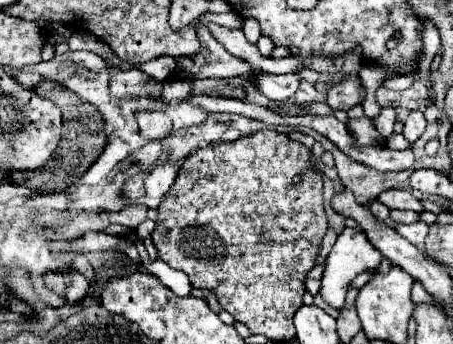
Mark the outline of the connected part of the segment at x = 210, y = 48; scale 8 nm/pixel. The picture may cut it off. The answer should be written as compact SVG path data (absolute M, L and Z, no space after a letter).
M193 22L193 26L197 28L201 48L195 56L177 59L176 65L181 72L181 78L243 78L247 82L253 82L255 68L249 62L227 54L227 50L221 48L221 44L217 40L213 40L213 36L205 24Z

